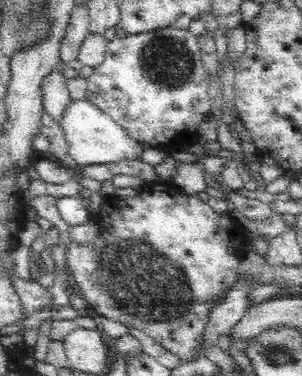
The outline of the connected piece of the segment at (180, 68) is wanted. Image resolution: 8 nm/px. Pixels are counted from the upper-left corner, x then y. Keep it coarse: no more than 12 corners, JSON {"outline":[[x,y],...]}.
{"outline":[[197,36],[107,44],[86,99],[136,141],[198,142],[211,106]]}

